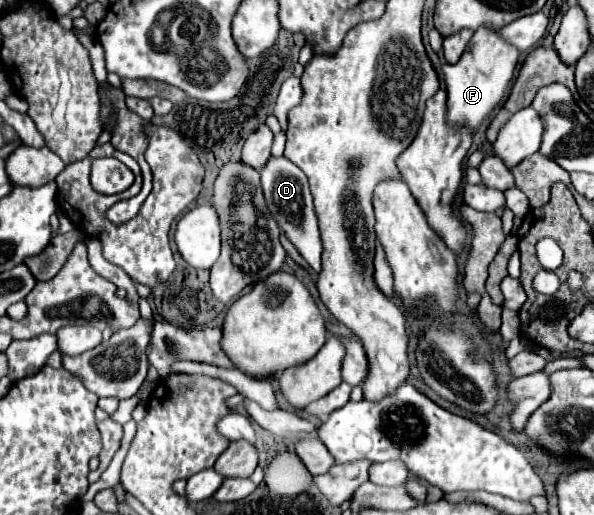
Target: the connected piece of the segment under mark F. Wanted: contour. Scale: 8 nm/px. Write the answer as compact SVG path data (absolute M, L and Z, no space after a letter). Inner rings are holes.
M482 25L474 31L464 55L458 63L450 67L442 67L446 77L446 91L448 91L448 121L450 125L470 127L472 131L490 115L490 111L502 101L504 91L512 79L516 69L520 51L510 45L498 29Z

